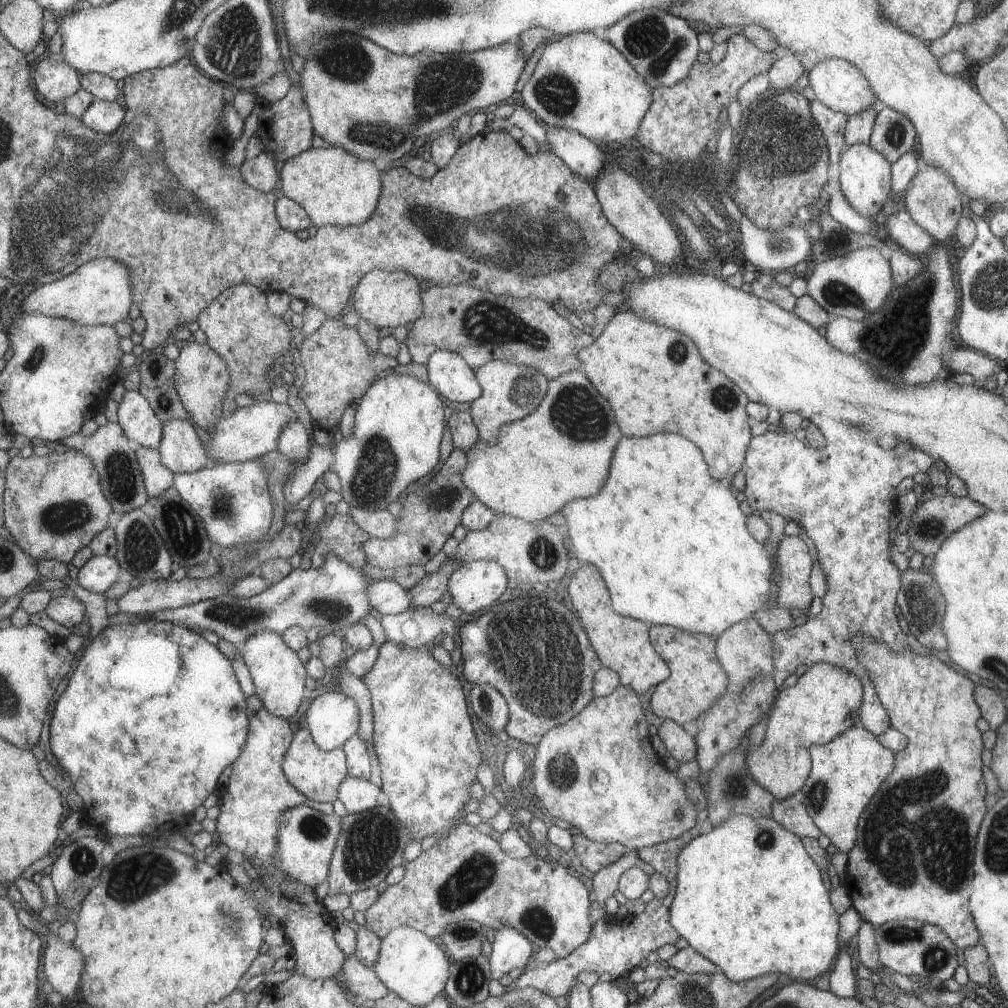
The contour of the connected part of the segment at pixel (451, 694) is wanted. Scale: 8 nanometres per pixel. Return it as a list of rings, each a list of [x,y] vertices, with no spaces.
[[[386,641],[382,643],[377,652],[377,660],[371,666],[371,669],[364,677],[361,678],[364,686],[370,694],[370,704],[373,718],[373,755],[374,762],[380,767],[381,787],[380,791],[389,799],[389,808],[396,815],[396,818],[407,828],[407,831],[412,835],[412,841],[421,842],[424,837],[442,833],[445,836],[451,828],[451,824],[455,822],[455,816],[459,814],[457,810],[463,806],[463,802],[467,800],[467,790],[469,784],[475,780],[475,766],[479,764],[481,756],[477,750],[477,742],[475,742],[475,734],[471,730],[471,722],[469,722],[469,714],[465,708],[465,696],[463,690],[459,686],[459,682],[455,680],[455,676],[450,675],[445,668],[441,670],[441,666],[432,658],[430,650],[427,648],[411,649],[408,647],[399,650],[393,642]]]

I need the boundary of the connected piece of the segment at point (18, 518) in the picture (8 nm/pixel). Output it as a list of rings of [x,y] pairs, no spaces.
[[[70,449],[64,454],[56,454],[50,450],[49,454],[32,455],[28,458],[17,455],[11,459],[6,471],[2,521],[18,546],[33,560],[54,559],[69,564],[82,549],[90,546],[97,534],[108,527],[109,514],[113,512],[112,504],[104,494],[95,463],[83,452]]]

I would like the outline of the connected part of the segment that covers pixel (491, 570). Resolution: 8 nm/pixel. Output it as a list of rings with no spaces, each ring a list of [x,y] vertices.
[[[472,561],[459,564],[450,572],[446,592],[461,613],[475,615],[485,612],[503,596],[506,572],[499,563]]]

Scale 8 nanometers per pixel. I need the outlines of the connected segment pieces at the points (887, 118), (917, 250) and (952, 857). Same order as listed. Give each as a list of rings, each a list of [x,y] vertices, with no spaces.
[[[879,106],[868,145],[892,164],[897,158],[916,148],[916,133],[903,114]]]
[[[899,209],[881,221],[885,225],[887,235],[907,253],[917,256],[936,245],[934,239],[923,228],[920,228],[904,210]]]
[[[853,633],[851,638],[853,648],[856,648],[857,658],[863,664],[864,670],[868,671],[869,680],[872,680],[875,686],[877,699],[880,700],[881,707],[889,714],[891,727],[900,731],[908,740],[908,745],[904,750],[898,751],[894,754],[894,768],[893,771],[881,782],[879,788],[871,799],[861,815],[857,820],[855,826],[855,841],[852,849],[848,851],[848,862],[846,872],[847,887],[850,889],[849,899],[851,899],[852,907],[858,910],[860,919],[869,922],[873,927],[884,924],[886,921],[893,921],[894,919],[916,919],[918,922],[928,923],[932,926],[937,926],[945,935],[956,944],[960,950],[965,951],[970,947],[976,946],[977,930],[972,922],[971,915],[968,914],[968,897],[971,893],[971,878],[973,878],[973,842],[975,842],[975,834],[979,828],[979,822],[985,814],[985,804],[983,804],[983,796],[985,796],[985,784],[981,778],[981,738],[979,738],[979,730],[975,728],[975,722],[979,718],[979,710],[975,704],[975,684],[969,678],[957,674],[951,666],[946,666],[934,656],[921,656],[915,654],[909,647],[901,649],[898,653],[891,651],[884,643],[874,640],[868,635],[862,633]]]

